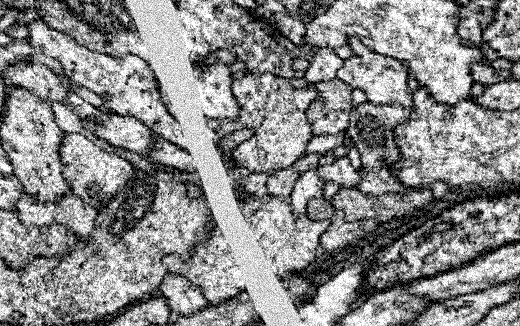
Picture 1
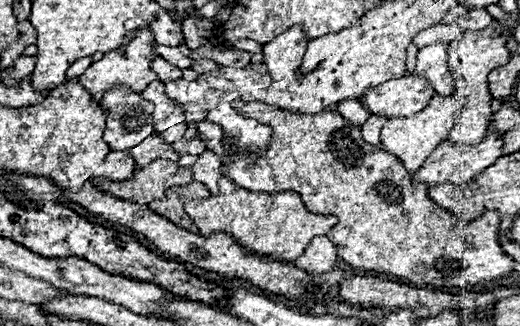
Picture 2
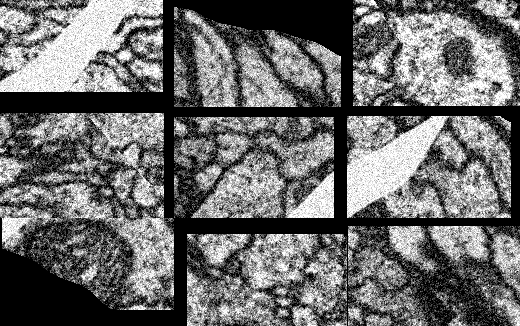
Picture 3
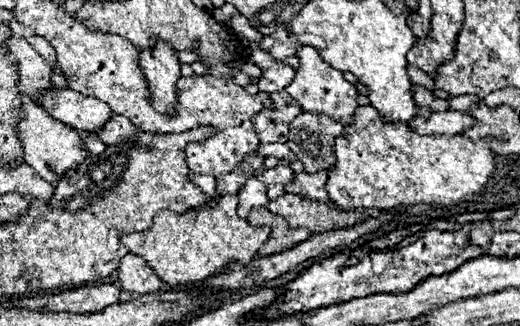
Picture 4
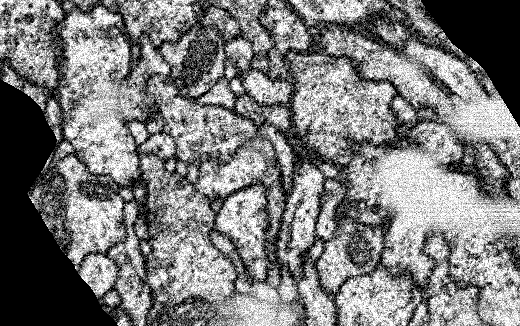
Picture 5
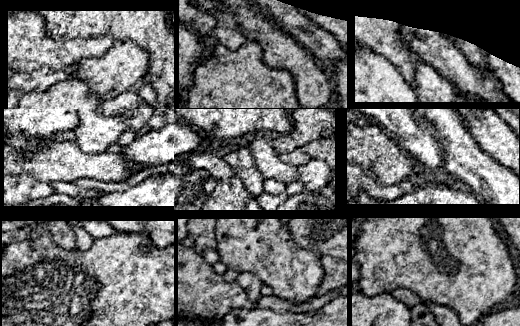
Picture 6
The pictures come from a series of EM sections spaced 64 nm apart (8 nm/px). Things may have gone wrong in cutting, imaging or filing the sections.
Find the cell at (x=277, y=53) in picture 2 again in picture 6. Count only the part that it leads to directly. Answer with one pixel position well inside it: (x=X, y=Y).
(x=164, y=199)

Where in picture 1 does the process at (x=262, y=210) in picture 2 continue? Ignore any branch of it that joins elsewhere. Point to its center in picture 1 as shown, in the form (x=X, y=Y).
(x=266, y=240)

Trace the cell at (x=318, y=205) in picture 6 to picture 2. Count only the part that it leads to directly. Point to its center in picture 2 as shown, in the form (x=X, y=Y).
(x=131, y=121)

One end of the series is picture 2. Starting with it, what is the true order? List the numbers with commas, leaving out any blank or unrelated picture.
2, 4, 1, 3, 5, 6

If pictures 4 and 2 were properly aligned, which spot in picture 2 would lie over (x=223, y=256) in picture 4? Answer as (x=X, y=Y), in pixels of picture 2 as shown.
(x=230, y=233)

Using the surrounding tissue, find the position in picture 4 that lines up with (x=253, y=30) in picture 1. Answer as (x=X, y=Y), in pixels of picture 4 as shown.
(x=208, y=32)

